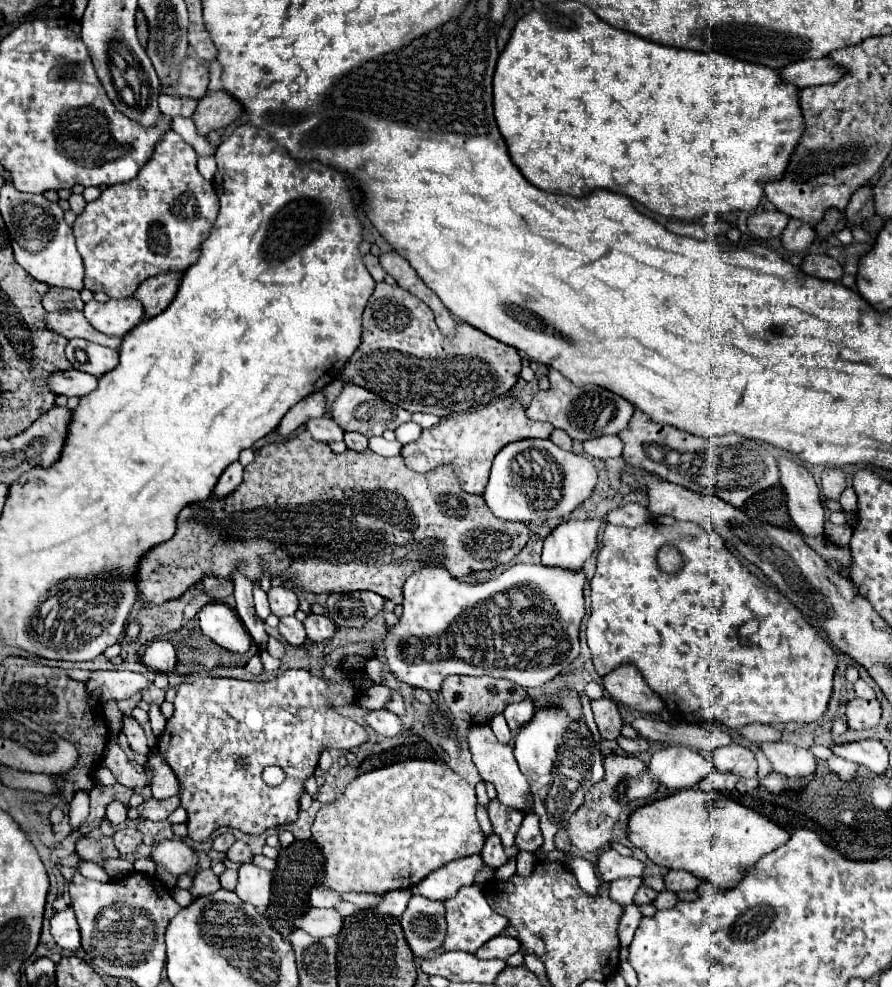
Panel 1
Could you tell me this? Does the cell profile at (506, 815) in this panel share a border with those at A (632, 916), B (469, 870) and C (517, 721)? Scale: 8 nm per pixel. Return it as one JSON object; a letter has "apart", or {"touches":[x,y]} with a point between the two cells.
{"A":"apart","B":"apart","C":"apart"}

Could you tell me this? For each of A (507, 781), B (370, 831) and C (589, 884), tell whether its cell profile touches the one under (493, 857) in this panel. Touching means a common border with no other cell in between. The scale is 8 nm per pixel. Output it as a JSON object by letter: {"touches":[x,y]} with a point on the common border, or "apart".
{"A":"apart","B":{"touches":[483,845]},"C":"apart"}

